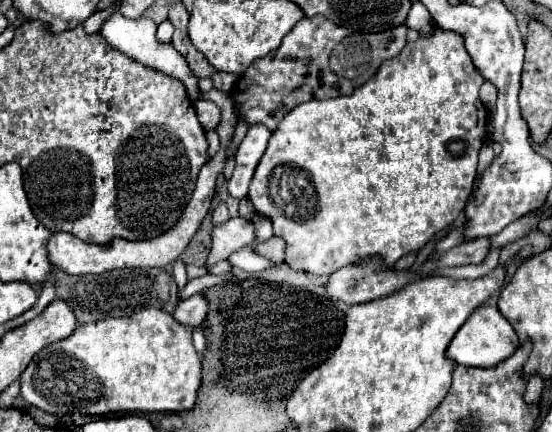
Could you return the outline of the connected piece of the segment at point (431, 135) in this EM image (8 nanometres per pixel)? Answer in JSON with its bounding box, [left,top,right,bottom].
[249,27,487,275]

